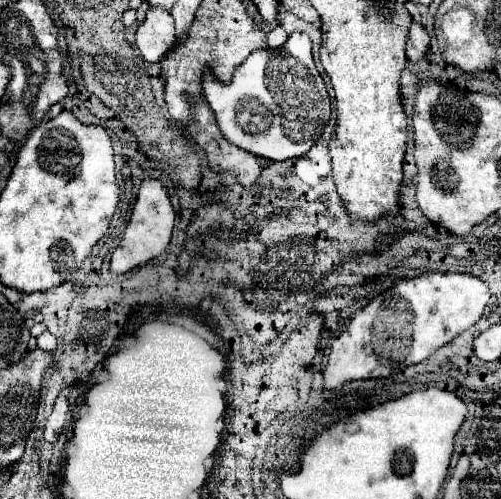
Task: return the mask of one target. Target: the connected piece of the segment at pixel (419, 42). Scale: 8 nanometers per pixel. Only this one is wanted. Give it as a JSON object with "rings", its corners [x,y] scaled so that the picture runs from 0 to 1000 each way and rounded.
{"rings":[[[820,44],[820,56],[816,56],[816,80],[812,80],[812,116],[820,124],[836,124],[848,116],[852,100],[856,100],[856,68],[848,64],[848,56],[832,44]]]}

